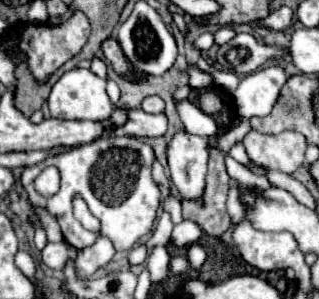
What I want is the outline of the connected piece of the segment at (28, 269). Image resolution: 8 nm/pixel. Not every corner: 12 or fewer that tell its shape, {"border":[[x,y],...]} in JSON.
{"border":[[19,252],[19,270],[29,278],[35,276],[35,260]]}

